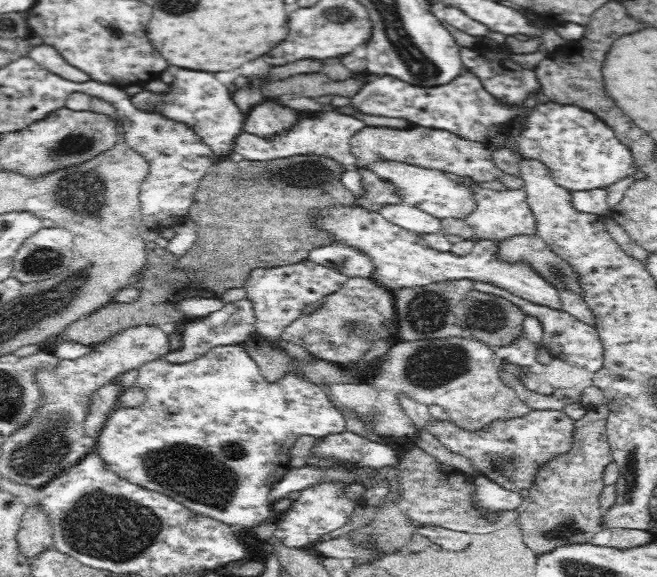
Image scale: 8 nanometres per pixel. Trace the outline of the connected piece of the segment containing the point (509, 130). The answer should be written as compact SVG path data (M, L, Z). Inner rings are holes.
M463 68L460 76L450 84L440 88L414 88L403 80L390 75L375 75L365 80L359 92L352 97L351 105L358 111L368 115L378 115L388 118L401 118L408 124L414 122L424 129L447 131L464 140L482 144L486 151L492 153L500 148L510 150L520 156L521 160L533 161L544 165L554 179L554 182L566 190L582 192L595 188L611 187L632 173L636 166L635 158L629 146L621 141L615 130L598 116L584 107L574 104L558 104L556 102L536 102L534 106L526 104L509 104L493 96L483 86L483 81L469 68Z

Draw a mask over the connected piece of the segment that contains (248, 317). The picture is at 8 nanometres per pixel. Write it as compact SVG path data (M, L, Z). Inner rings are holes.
M246 298L225 303L222 310L202 317L201 320L196 320L196 322L186 321L182 328L178 330L182 335L182 346L175 351L168 352L163 358L171 364L187 364L188 362L193 362L193 360L198 360L200 356L204 356L215 346L237 342L251 343L256 337L256 315L253 306L254 301Z

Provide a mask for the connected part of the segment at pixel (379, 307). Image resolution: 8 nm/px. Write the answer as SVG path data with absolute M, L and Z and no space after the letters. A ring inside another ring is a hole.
M349 277L334 294L326 297L326 304L319 312L286 326L279 340L306 350L314 359L324 360L324 363L356 363L370 349L372 340L376 340L380 322L385 317L395 316L392 298L392 290L374 278Z

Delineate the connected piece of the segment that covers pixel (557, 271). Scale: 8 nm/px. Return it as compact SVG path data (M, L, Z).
M516 234L505 238L502 245L500 256L505 261L526 261L552 286L570 289L580 294L576 275L568 263L558 258L538 235Z

